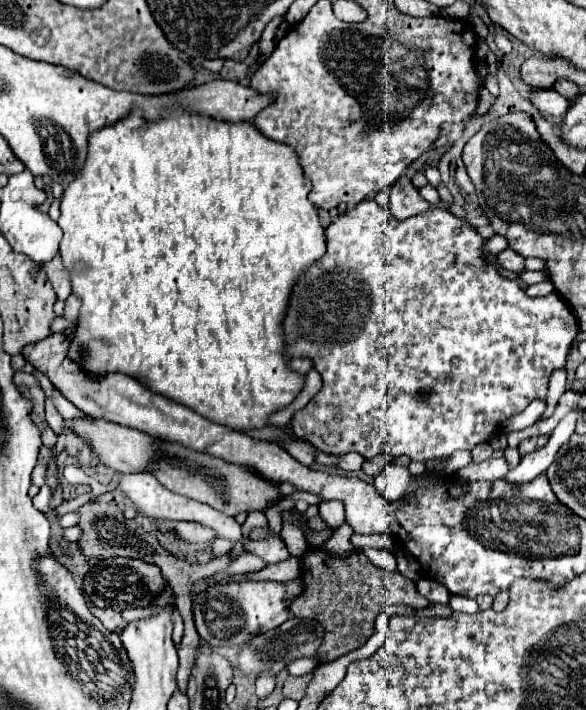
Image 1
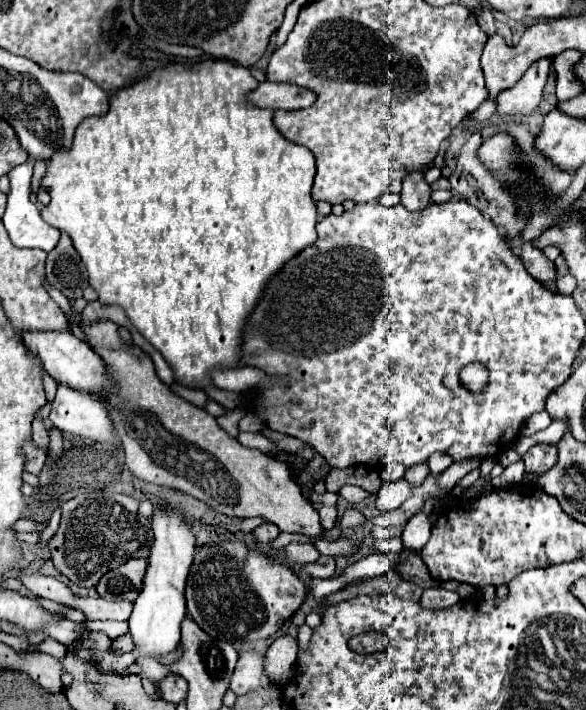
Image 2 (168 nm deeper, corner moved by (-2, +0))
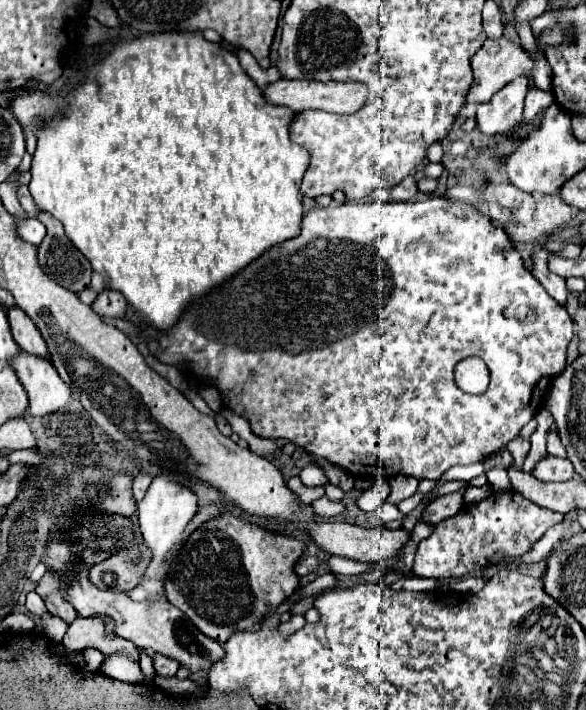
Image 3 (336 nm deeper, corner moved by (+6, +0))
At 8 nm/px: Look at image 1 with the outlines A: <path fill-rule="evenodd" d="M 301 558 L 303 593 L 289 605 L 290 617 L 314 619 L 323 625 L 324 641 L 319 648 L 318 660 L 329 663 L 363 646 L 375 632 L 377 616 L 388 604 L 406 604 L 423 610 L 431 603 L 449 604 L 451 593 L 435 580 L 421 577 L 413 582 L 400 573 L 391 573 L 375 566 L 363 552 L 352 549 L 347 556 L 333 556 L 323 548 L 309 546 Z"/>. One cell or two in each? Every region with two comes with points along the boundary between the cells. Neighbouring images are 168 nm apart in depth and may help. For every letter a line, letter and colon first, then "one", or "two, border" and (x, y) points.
A: two, border (416, 583), (416, 589), (430, 603)

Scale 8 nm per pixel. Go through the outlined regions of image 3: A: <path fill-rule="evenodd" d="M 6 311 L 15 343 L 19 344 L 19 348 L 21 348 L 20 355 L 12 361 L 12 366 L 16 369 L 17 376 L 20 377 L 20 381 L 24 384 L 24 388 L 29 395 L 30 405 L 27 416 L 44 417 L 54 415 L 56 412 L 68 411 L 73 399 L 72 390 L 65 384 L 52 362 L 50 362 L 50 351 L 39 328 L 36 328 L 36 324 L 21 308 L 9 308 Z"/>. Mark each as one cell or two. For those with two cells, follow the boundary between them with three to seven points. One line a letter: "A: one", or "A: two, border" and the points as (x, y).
A: two, border (21, 351), (26, 351), (38, 358), (49, 361)

